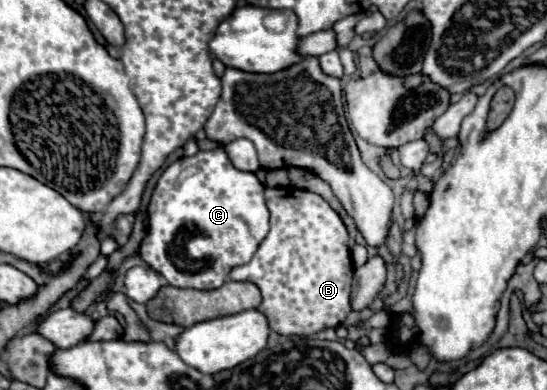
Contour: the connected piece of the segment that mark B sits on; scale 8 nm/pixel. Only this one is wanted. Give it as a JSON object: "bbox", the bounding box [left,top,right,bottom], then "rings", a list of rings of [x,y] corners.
{"bbox":[230,186,354,336],"rings":[[[296,186],[266,188],[266,206],[270,210],[270,232],[260,242],[252,260],[230,272],[230,280],[252,282],[260,288],[262,304],[258,310],[268,318],[270,328],[282,336],[310,336],[324,328],[340,326],[352,312],[350,284],[354,272],[352,256],[346,246],[348,236],[344,222],[322,196],[310,190],[300,190]]]}

